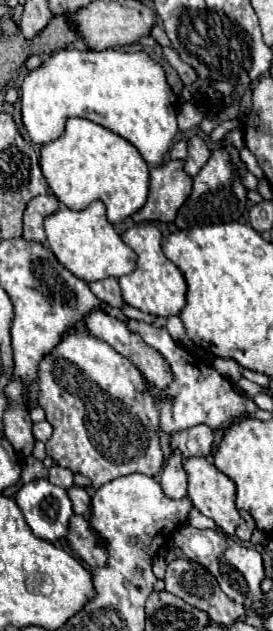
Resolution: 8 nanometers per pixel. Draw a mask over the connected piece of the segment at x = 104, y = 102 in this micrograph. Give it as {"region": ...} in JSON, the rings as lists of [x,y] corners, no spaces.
{"region":[[[63,48],[49,56],[39,68],[29,72],[21,84],[21,112],[23,112],[23,126],[29,138],[35,144],[47,144],[63,134],[65,120],[71,116],[87,118],[127,142],[131,142],[143,160],[153,168],[157,166],[167,150],[173,144],[177,134],[177,94],[171,90],[165,78],[165,70],[159,62],[155,62],[145,52],[123,52],[123,50],[77,50],[77,48]]]}

